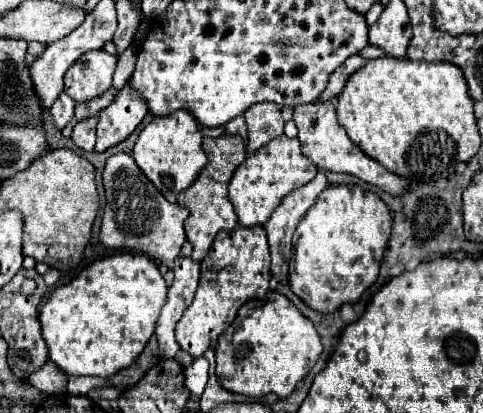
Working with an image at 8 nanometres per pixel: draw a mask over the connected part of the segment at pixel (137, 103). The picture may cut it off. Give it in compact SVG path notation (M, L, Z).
M129 86L119 90L115 94L113 104L99 112L95 152L105 152L107 148L129 138L135 132L135 128L141 124L145 114L147 106L139 98L139 94L129 90Z

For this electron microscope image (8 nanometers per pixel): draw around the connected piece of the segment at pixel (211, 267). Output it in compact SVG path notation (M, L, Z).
M237 226L231 232L219 232L211 250L201 260L201 282L195 292L191 306L183 312L177 324L177 342L193 358L205 354L213 340L229 328L235 320L237 310L253 298L263 298L269 288L271 270L269 270L269 244L265 230L261 226L243 228Z

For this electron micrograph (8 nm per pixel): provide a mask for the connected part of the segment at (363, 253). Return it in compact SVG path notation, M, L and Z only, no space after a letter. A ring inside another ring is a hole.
M355 184L327 186L319 194L315 206L301 218L293 234L293 266L289 268L289 286L293 294L299 296L311 310L321 314L331 314L343 304L355 304L361 294L377 280L389 234L391 212L377 194L363 190Z

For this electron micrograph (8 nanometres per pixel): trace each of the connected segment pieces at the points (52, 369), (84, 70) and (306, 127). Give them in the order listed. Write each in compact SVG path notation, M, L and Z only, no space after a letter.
M47 362L41 370L37 370L35 374L27 376L27 378L19 378L23 384L29 384L29 386L35 386L43 392L49 392L49 394L59 394L67 388L67 376L53 364L53 362Z
M91 50L83 54L65 72L65 92L77 102L87 102L111 88L117 58L103 52Z
M311 102L311 104L303 104L295 108L295 116L293 122L299 130L299 142L301 142L301 150L303 154L313 160L321 170L329 170L329 172L345 172L351 176L357 176L359 180L379 186L381 190L385 190L391 196L399 196L405 194L409 190L409 182L399 178L395 172L389 172L387 168L383 168L379 162L371 160L367 154L363 154L363 150L359 146L355 146L349 138L347 132L343 130L343 126L337 122L335 116L335 106L331 102Z

